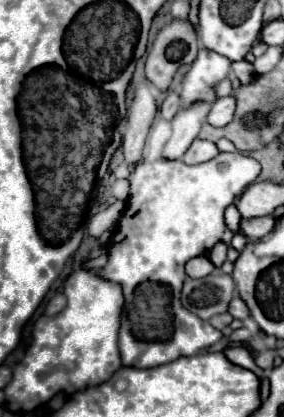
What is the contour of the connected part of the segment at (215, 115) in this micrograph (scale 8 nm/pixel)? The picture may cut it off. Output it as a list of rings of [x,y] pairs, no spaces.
[[[233,96],[217,98],[211,106],[207,122],[213,126],[225,126],[233,120],[233,114],[235,114],[235,98]]]

